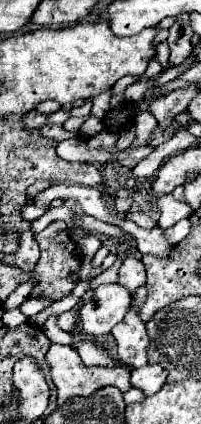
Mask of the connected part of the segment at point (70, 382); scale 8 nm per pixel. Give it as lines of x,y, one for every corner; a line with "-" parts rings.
51,344
49,352
47,352
47,362
51,366
51,378
59,390
59,398
57,398
57,408
61,408
69,398
77,398
77,396
89,396
105,386
117,386
121,392
127,392
131,382
129,382
129,370
121,368
89,368
81,362
79,354
75,348
71,346
61,346
61,344

